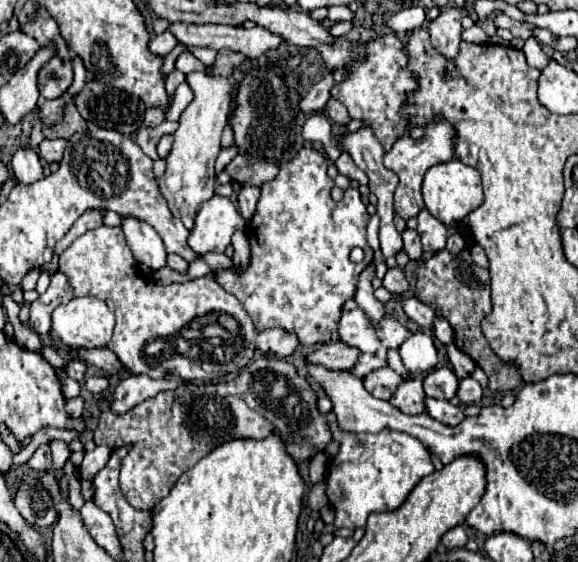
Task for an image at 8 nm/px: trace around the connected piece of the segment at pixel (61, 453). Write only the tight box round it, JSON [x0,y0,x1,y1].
[50,441,70,471]

